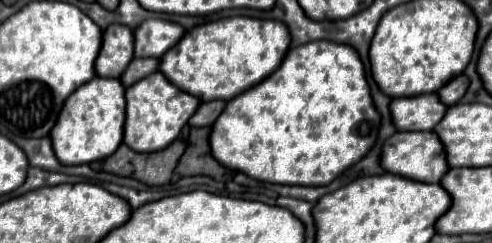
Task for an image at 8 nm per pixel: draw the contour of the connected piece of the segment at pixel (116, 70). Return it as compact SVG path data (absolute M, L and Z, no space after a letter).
M111 24L103 32L103 52L95 62L97 76L119 78L135 54L135 36L133 30L123 24Z

